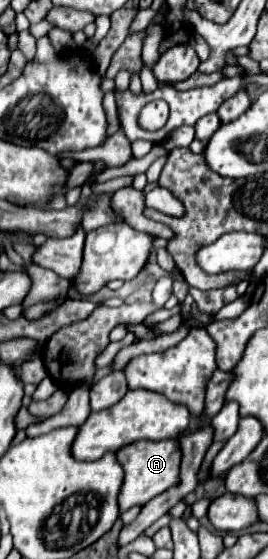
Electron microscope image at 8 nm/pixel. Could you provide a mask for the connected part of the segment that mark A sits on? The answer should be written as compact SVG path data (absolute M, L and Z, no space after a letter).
M173 439L163 441L137 441L127 447L121 447L117 451L117 459L125 469L125 479L119 495L119 507L121 513L127 511L133 505L145 505L155 495L171 489L179 481L179 469L181 469L181 445Z

